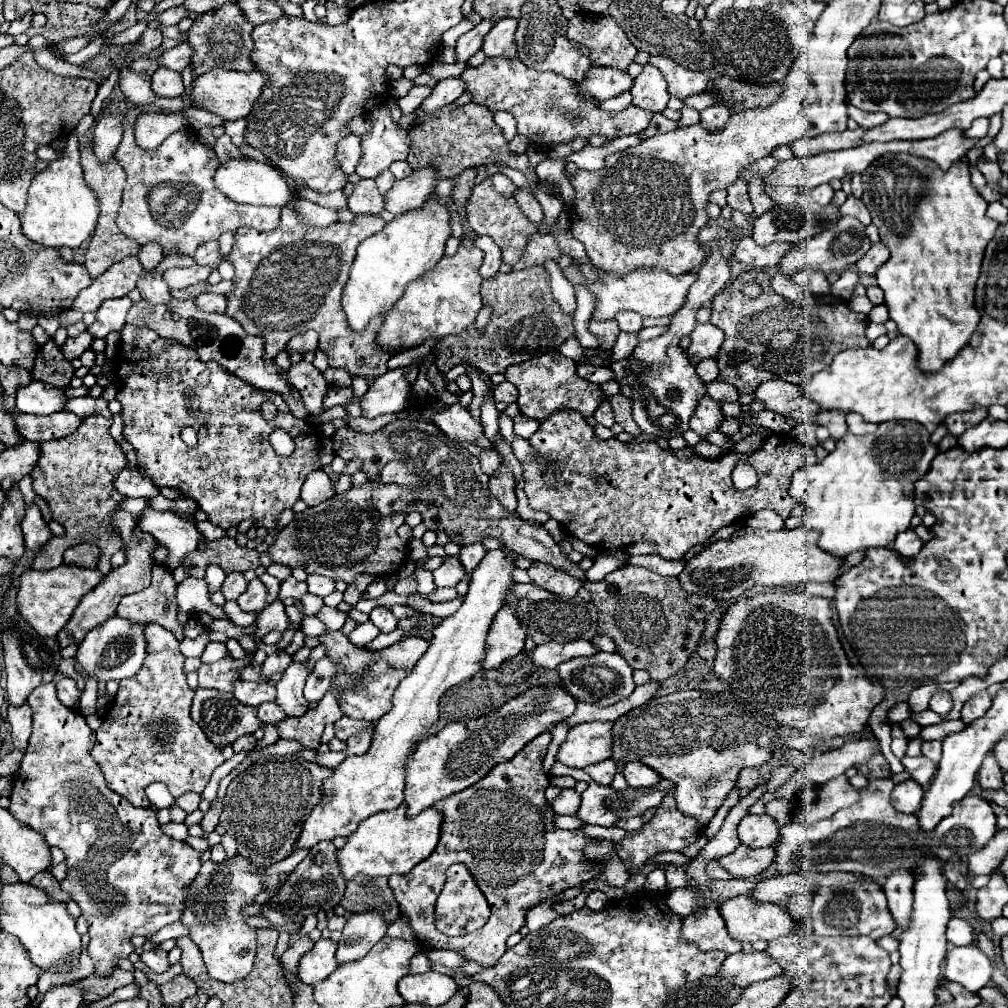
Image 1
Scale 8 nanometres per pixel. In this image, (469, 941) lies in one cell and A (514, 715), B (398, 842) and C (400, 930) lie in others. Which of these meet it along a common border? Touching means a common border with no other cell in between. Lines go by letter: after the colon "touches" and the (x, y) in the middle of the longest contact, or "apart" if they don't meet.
A: touches (491, 769)
B: touches (432, 850)
C: touches (409, 924)

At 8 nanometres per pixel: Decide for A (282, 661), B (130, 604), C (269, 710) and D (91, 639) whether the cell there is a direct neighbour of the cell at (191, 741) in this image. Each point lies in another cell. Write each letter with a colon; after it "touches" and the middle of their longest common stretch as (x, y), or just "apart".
A: apart
B: touches (165, 628)
C: apart
D: touches (144, 656)

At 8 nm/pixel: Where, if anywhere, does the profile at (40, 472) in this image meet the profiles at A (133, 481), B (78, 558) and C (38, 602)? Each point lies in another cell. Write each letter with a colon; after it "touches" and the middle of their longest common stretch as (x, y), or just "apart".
A: touches (114, 484)
B: touches (85, 542)
C: touches (45, 569)

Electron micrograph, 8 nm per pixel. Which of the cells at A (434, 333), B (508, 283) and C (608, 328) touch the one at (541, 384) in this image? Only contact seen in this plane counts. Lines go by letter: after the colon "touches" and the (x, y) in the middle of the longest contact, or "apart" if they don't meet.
A: apart
B: touches (529, 359)
C: apart

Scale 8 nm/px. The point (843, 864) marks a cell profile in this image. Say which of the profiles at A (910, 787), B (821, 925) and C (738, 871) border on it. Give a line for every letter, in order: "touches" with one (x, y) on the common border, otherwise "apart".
A: touches (894, 806)
B: touches (872, 879)
C: touches (775, 855)

